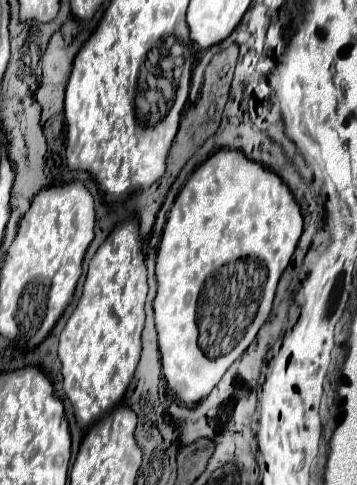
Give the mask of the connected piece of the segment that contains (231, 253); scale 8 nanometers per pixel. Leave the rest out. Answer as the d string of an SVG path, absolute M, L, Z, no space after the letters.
M222 148L192 172L174 200L156 256L158 294L154 298L154 320L160 362L168 388L180 402L192 406L206 398L230 364L256 338L270 314L278 280L296 250L300 234L302 214L288 186L272 170L248 160L240 150Z

